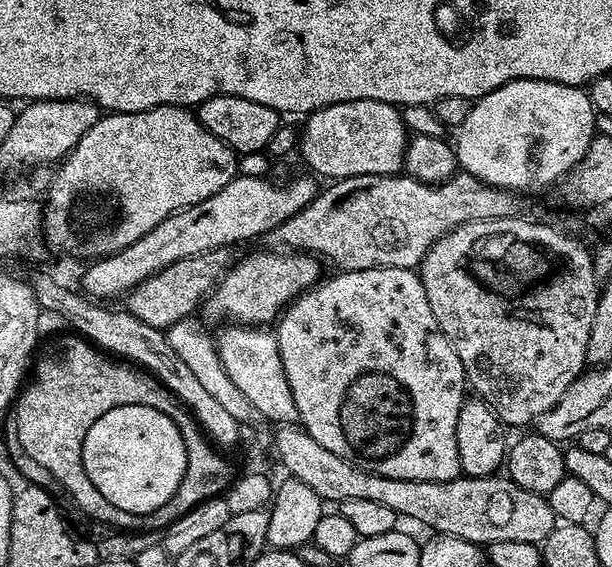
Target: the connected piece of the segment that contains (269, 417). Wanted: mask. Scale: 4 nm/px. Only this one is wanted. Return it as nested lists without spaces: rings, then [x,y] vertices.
[[[240,324],[223,329],[225,330],[219,336],[216,335],[215,345],[220,362],[231,382],[259,409],[269,424],[296,423],[297,409],[290,385],[287,384],[287,376],[283,372],[276,333],[269,331],[268,334],[268,329],[250,328]]]

